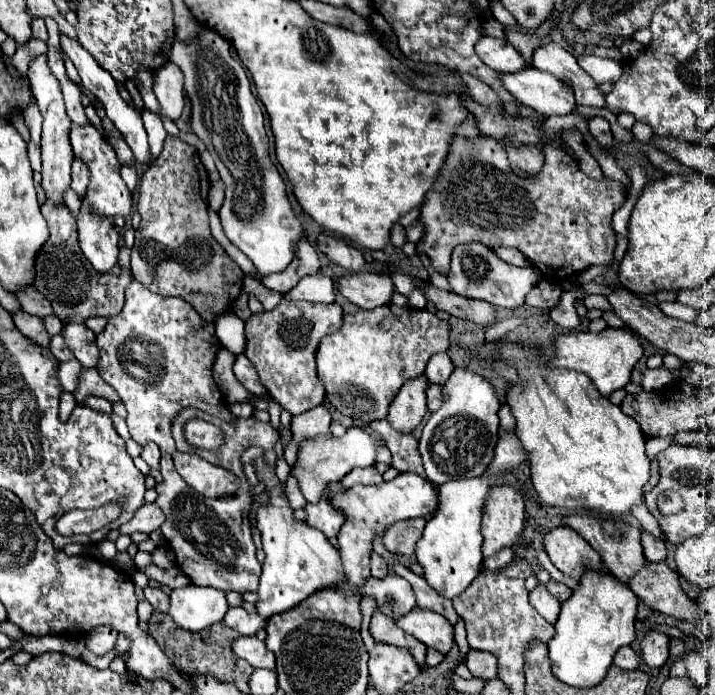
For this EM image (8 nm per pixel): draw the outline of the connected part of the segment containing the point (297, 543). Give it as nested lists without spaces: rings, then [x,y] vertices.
[[[263,456],[255,458],[253,466],[257,478],[265,484],[265,492],[269,494],[267,502],[257,508],[257,528],[263,540],[265,562],[259,582],[259,602],[255,604],[259,614],[263,618],[269,618],[273,614],[295,608],[299,602],[319,590],[337,588],[337,584],[341,586],[345,582],[345,576],[341,570],[343,566],[339,560],[339,552],[331,546],[325,534],[317,528],[311,528],[307,522],[295,518],[283,484],[275,476],[275,470],[263,460]]]

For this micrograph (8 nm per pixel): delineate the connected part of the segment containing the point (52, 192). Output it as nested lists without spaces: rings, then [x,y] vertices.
[[[39,54],[31,60],[29,64],[29,82],[31,82],[31,92],[35,96],[35,102],[39,106],[39,112],[43,116],[43,140],[41,140],[41,156],[43,156],[43,190],[49,200],[61,202],[63,190],[69,188],[71,184],[71,162],[73,162],[73,150],[69,144],[69,134],[71,134],[71,120],[65,112],[65,102],[61,94],[61,86],[53,72],[47,66],[47,56]]]

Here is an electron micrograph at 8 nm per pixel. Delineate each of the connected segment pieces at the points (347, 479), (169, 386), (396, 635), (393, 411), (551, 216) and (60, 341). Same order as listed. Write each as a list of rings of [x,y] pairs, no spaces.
[[[369,466],[369,468],[353,468],[349,474],[345,474],[341,478],[341,484],[345,488],[351,488],[353,484],[379,484],[379,482],[383,482],[383,478],[381,478],[379,472],[375,472],[373,466]]]
[[[131,280],[131,284],[125,290],[123,310],[115,318],[109,318],[105,330],[99,334],[99,350],[101,350],[99,374],[121,396],[129,412],[127,426],[129,426],[131,438],[137,444],[143,446],[147,442],[155,442],[161,448],[161,452],[173,454],[175,442],[171,436],[171,426],[175,416],[183,408],[197,408],[227,422],[235,420],[235,416],[229,412],[227,404],[223,402],[219,388],[213,384],[213,376],[211,376],[211,368],[219,348],[221,348],[221,342],[219,338],[215,338],[213,324],[205,322],[197,312],[193,312],[191,304],[187,304],[181,298],[157,296],[149,292],[143,284],[137,284],[137,280]]]
[[[377,610],[371,616],[369,632],[375,638],[375,642],[407,648],[413,654],[413,658],[417,660],[417,664],[425,666],[425,650],[427,650],[425,644],[421,644],[417,638],[409,636],[407,632],[403,632],[395,622],[385,620],[385,616],[381,616],[381,612],[377,612]]]
[[[419,376],[417,380],[409,380],[409,384],[403,384],[401,392],[395,396],[387,420],[397,432],[411,434],[427,416],[425,386],[429,386],[425,376]]]
[[[489,136],[477,138],[453,138],[449,154],[435,176],[433,188],[425,194],[419,220],[425,226],[421,240],[417,242],[417,254],[425,254],[431,266],[447,276],[451,250],[463,242],[481,242],[489,248],[509,246],[525,254],[525,258],[547,278],[547,280],[567,280],[569,276],[587,270],[591,266],[609,264],[615,250],[615,232],[611,228],[611,216],[627,198],[623,184],[603,178],[601,182],[591,180],[579,166],[559,148],[549,146],[545,150],[543,170],[533,180],[519,180],[513,176],[507,160],[505,146]]]
[[[63,333],[54,336],[50,340],[50,350],[52,354],[60,361],[64,362],[74,358],[72,352],[64,343]]]

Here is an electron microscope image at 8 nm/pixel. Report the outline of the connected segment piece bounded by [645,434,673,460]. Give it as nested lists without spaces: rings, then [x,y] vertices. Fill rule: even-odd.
[[[669,434],[667,438],[649,438],[649,440],[645,442],[645,454],[647,454],[647,458],[649,458],[649,460],[655,460],[655,456],[657,456],[661,450],[665,450],[667,446],[671,446],[671,442],[673,442],[673,434]]]

